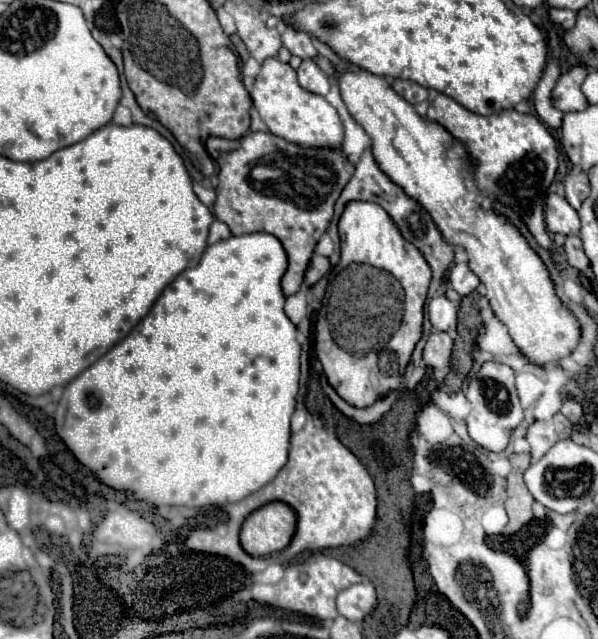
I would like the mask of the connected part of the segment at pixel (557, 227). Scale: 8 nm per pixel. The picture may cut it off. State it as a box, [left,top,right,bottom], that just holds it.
[544,195,580,237]

